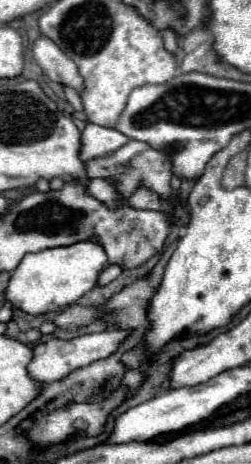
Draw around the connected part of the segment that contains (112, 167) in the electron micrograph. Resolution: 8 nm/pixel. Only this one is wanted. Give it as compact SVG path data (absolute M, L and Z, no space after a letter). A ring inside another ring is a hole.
M130 140L128 144L124 144L122 148L118 148L118 150L112 152L112 154L106 154L106 156L88 160L88 162L86 162L86 174L88 174L88 178L112 180L112 182L116 184L116 190L118 190L118 194L120 194L122 198L132 196L138 188L152 190L152 192L160 194L160 198L164 198L164 200L176 198L174 192L172 192L172 188L170 188L172 172L170 172L168 156L166 156L164 152L160 152L160 150L150 148L148 144L142 144L142 142Z

